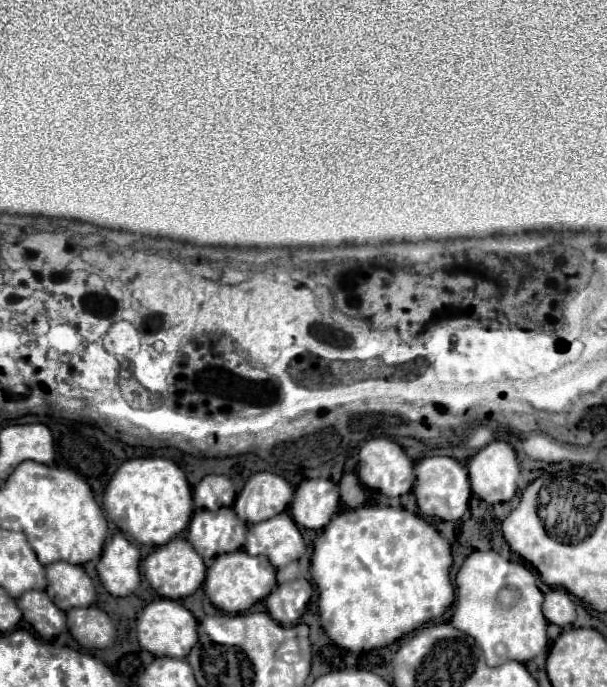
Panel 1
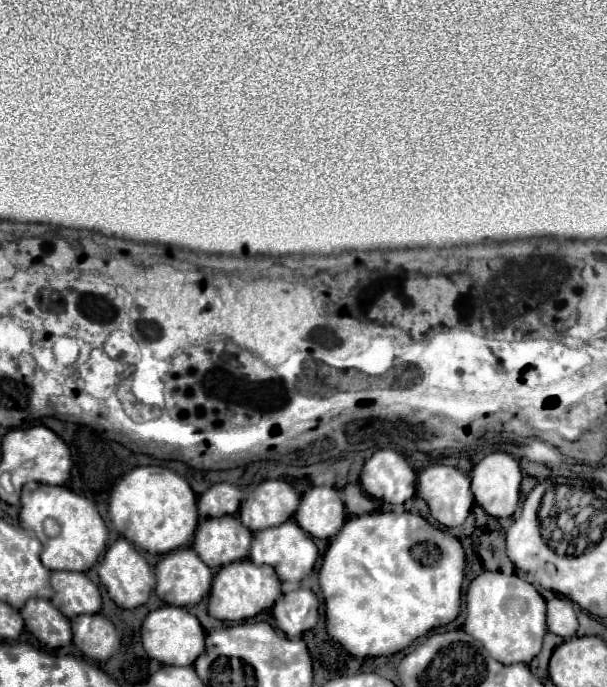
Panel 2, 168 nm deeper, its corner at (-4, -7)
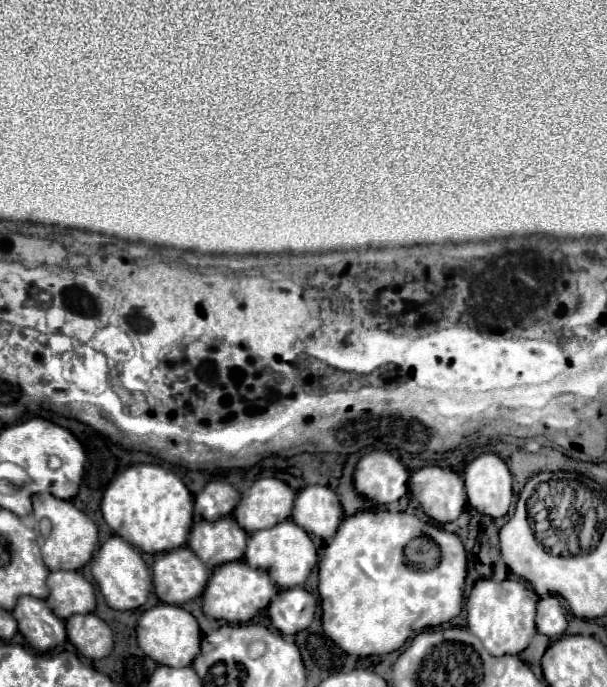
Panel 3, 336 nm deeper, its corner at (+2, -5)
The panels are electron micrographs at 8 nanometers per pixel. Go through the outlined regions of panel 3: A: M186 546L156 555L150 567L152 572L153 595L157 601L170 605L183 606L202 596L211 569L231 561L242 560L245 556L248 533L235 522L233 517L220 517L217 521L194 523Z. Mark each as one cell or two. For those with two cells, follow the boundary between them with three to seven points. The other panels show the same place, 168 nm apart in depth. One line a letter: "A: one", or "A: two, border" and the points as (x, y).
A: two, border (186, 546), (198, 558), (210, 569)

